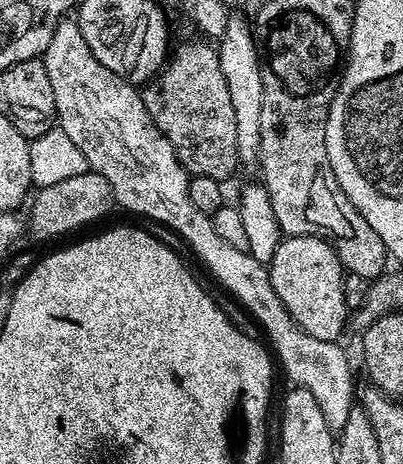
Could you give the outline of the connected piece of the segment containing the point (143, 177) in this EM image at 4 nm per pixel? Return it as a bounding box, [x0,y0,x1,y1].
[41,17,357,433]

